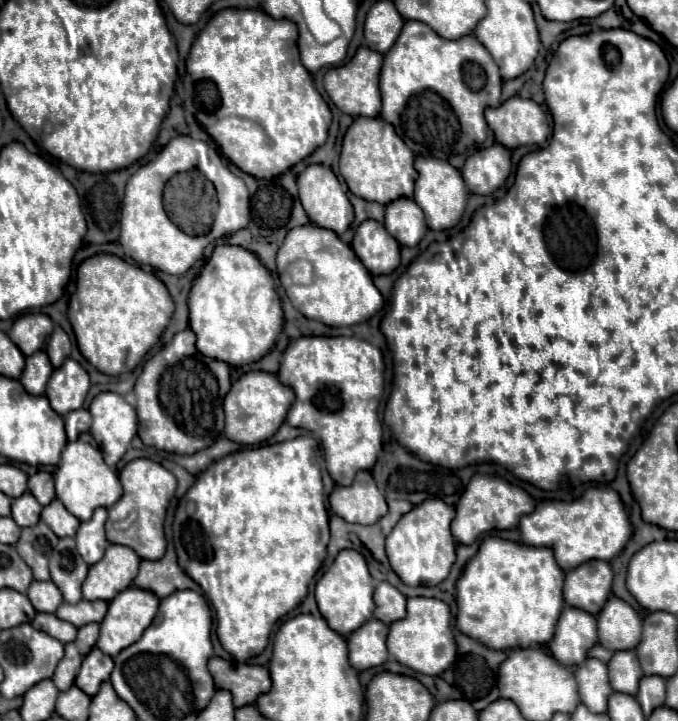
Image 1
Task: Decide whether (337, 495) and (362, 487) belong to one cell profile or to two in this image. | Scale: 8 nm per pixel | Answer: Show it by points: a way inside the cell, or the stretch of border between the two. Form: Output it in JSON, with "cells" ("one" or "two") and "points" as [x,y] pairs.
{"cells":"one","points":[[349,491]]}

